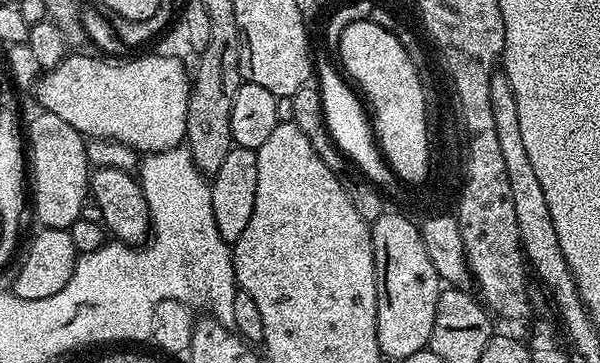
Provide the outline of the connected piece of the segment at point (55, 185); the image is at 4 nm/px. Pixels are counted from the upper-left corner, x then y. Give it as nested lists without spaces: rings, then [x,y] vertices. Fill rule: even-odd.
[[[37,112],[37,117],[26,125],[26,165],[30,170],[30,209],[36,212],[39,223],[45,229],[71,229],[80,218],[85,201],[89,200],[88,178],[90,166],[87,161],[86,138],[79,133],[66,119],[58,119],[58,115]]]

